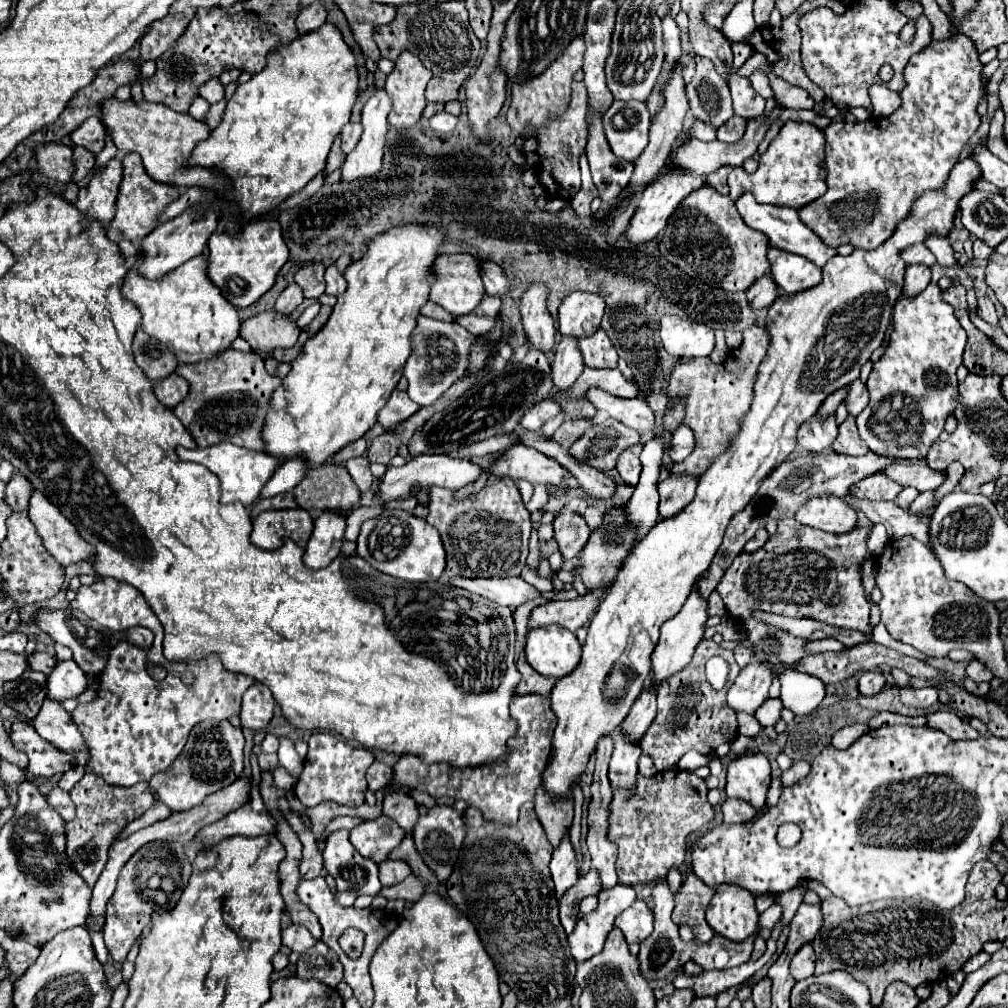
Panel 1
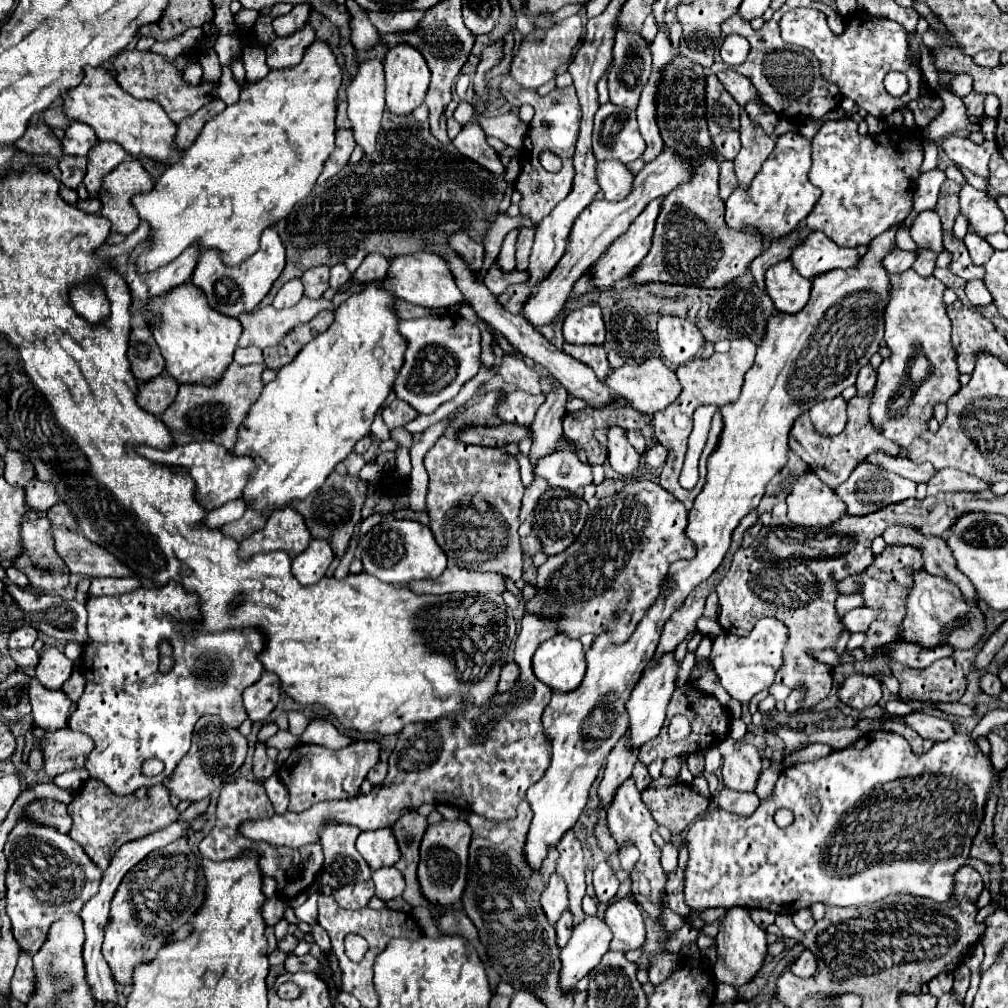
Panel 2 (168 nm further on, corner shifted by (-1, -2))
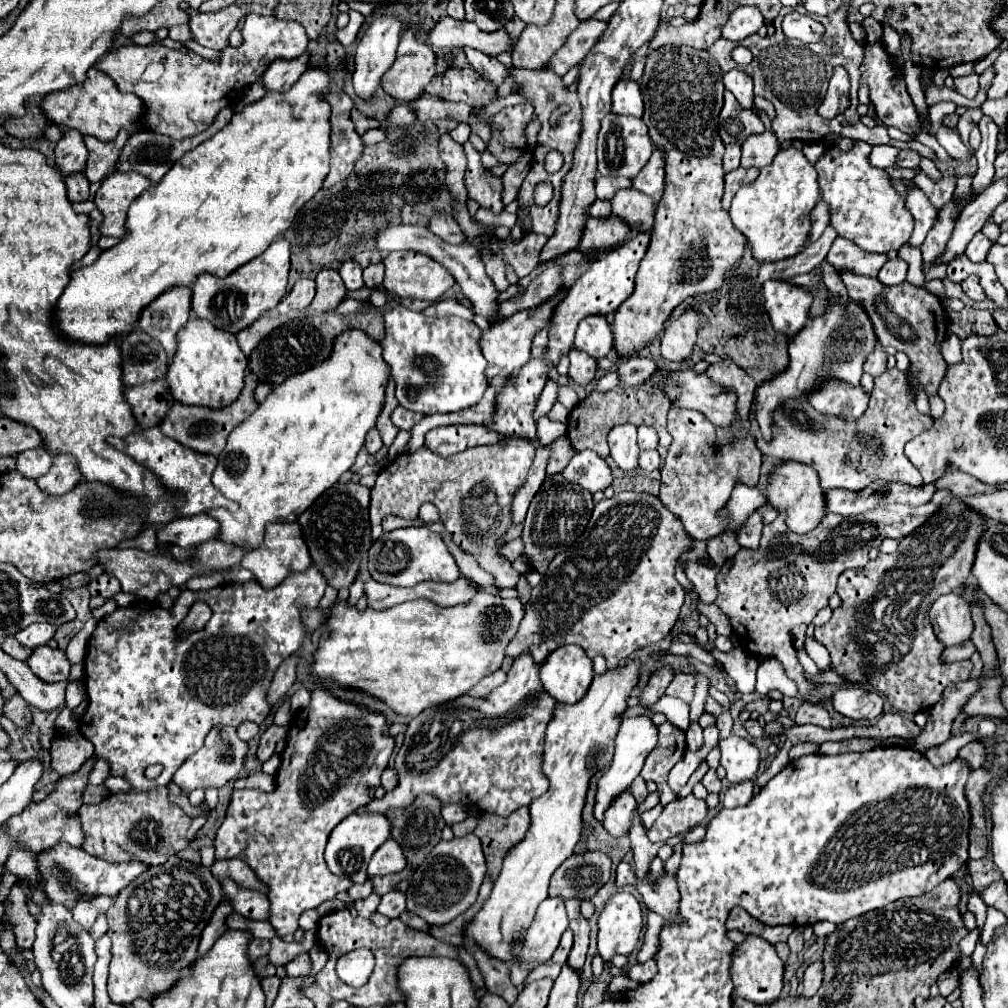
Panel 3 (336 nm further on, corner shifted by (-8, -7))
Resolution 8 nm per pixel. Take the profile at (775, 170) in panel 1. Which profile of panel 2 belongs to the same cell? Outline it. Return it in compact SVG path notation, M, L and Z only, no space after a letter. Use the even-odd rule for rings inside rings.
M785 132L777 136L771 156L763 162L761 172L753 178L749 188L735 189L725 201L725 222L733 230L753 226L769 238L787 236L809 216L809 212L817 204L817 198L821 196L819 188L815 188L809 182L809 170L811 170L811 140L807 140L799 132Z

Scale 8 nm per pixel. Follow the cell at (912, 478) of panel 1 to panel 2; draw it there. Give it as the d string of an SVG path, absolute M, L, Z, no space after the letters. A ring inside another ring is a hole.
M945 468L937 470L931 480L927 482L927 494L935 496L937 492L981 492L989 490L991 486L985 484L983 480L977 480L975 476L969 476L965 472Z

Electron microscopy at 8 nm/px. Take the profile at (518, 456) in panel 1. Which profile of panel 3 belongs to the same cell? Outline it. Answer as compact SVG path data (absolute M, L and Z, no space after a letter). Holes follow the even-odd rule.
M580 451L576 453L570 463L564 467L562 475L568 481L576 481L590 493L604 491L606 487L612 485L612 471L608 463L594 451Z

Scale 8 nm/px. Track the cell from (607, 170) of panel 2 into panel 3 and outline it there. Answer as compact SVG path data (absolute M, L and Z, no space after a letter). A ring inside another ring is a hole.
M620 189L616 197L612 199L612 211L616 217L620 217L630 229L642 233L650 231L654 225L654 199L644 197L642 193L636 193L636 189Z

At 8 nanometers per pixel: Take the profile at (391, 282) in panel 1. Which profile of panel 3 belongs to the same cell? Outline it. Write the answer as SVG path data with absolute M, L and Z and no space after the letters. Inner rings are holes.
M348 331L336 337L334 351L328 361L304 373L292 375L274 387L266 401L230 433L224 451L218 455L212 483L224 493L226 499L238 503L238 511L232 513L220 507L208 513L220 523L216 539L230 545L248 545L250 549L256 549L264 537L266 523L304 513L324 491L328 491L340 479L340 475L354 465L366 433L376 425L388 377L390 369L384 365L380 343L370 339L364 331Z

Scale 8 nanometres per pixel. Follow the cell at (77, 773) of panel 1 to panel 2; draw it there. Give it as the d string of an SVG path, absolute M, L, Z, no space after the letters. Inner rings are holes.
M81 768L81 770L63 772L61 776L55 776L53 782L55 782L59 788L63 788L63 790L77 792L77 788L81 788L81 784L85 784L87 778L89 778L89 772L85 772L85 768Z

